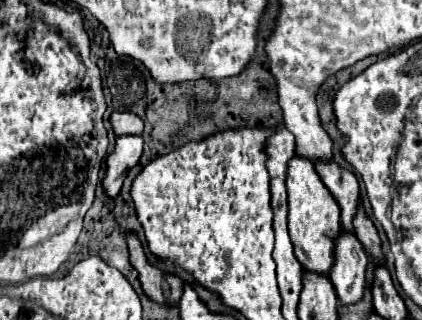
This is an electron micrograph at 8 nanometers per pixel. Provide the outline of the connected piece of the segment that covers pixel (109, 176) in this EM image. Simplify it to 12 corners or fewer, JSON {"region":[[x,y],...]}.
{"region":[[122,135],[106,157],[102,189],[120,193],[126,171],[138,163],[144,141]]}

